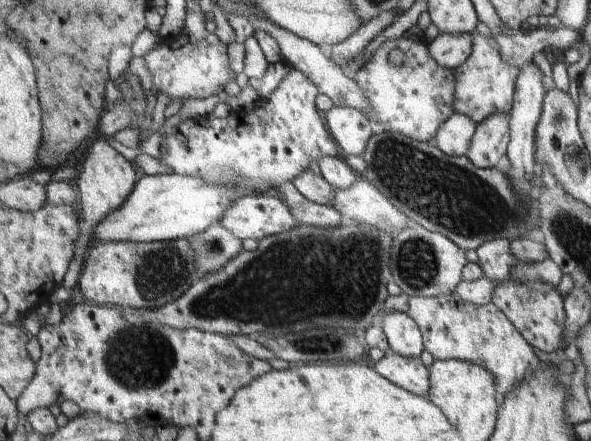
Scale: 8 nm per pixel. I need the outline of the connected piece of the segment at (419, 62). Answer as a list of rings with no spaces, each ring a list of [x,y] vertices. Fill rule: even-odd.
[[[407,34],[380,44],[373,60],[358,70],[353,80],[365,90],[373,110],[364,112],[377,128],[389,133],[402,133],[416,141],[433,142],[439,128],[454,115],[457,100],[457,69],[443,68],[431,56],[430,43],[413,40]],[[395,48],[405,51],[403,66],[393,66],[389,56]]]

